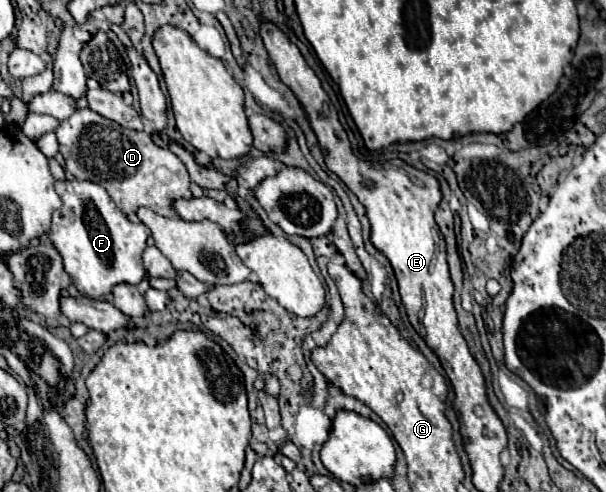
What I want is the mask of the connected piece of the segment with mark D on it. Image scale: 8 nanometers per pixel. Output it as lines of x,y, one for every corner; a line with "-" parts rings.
77,109
69,119
65,119
55,129
55,135
59,139
59,151
65,159
67,171
73,173
77,179
87,179
87,181
93,181
93,183
105,187
109,191
109,195
113,197
113,201
117,203
117,207
125,215
135,213
137,207
149,207
159,215
175,217
175,211
171,209
173,199
177,199
177,197
187,197
189,199
191,197
191,191
189,191
191,181
189,181
185,165
169,149
157,147
145,131
125,129
125,127
97,115
91,109

